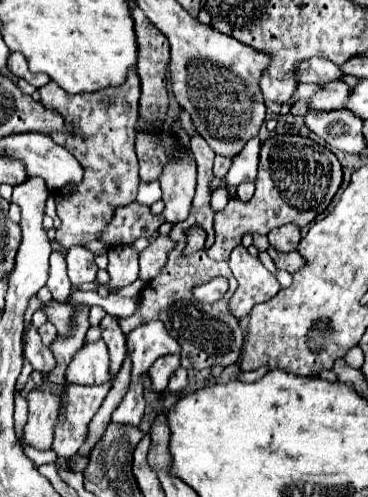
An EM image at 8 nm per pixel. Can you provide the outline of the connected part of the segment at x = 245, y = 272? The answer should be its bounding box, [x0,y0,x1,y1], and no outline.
[229,246,279,320]

